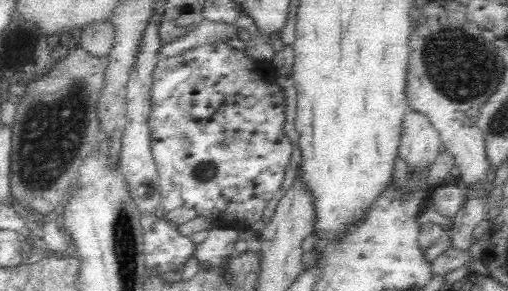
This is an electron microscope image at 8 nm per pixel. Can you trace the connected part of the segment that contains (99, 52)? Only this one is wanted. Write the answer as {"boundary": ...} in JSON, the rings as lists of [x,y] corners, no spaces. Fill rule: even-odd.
{"boundary":[[[110,19],[85,23],[80,29],[81,47],[94,57],[109,55],[114,43],[114,26]]]}

